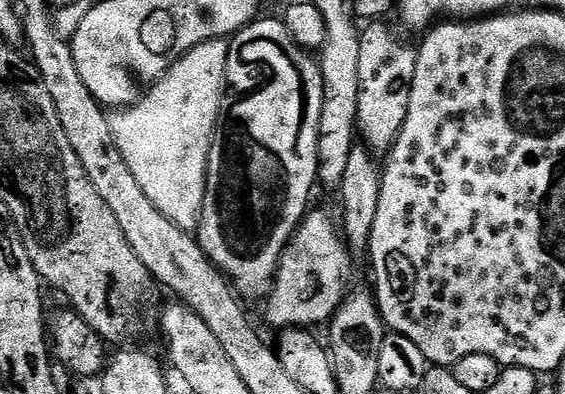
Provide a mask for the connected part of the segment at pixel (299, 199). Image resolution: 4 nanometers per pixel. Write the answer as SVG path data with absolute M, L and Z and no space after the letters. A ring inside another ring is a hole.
M256 19L239 30L230 38L229 45L232 50L243 53L243 57L255 69L263 69L267 76L267 82L260 89L252 91L248 97L240 101L224 104L219 111L219 120L215 122L215 132L211 138L211 150L207 153L207 186L203 192L203 206L199 208L199 224L197 226L197 240L199 246L205 251L205 255L215 268L222 271L229 278L236 294L240 298L259 297L262 298L268 292L275 276L275 270L279 267L279 256L283 248L291 241L299 224L309 212L307 204L311 201L311 192L317 189L317 178L319 175L319 160L317 159L317 123L321 121L321 99L323 98L323 77L319 74L319 62L308 50L301 45L296 45L286 24L279 21L263 21Z

